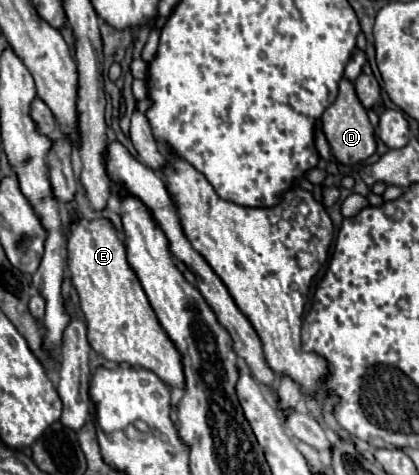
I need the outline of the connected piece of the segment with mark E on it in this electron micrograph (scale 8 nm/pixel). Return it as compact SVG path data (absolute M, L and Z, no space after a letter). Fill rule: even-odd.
M81 218L71 228L67 240L67 266L73 286L81 298L81 310L87 318L87 336L91 348L117 364L133 368L145 368L155 372L167 386L185 388L183 360L179 348L169 340L167 332L159 324L149 300L141 288L141 282L133 274L125 258L125 244L117 236L113 224L105 218L87 222Z

